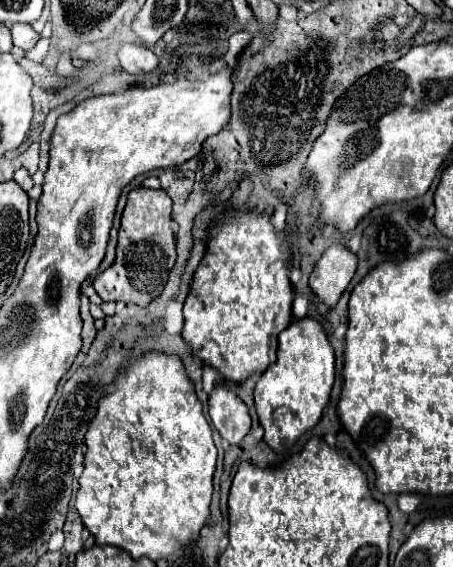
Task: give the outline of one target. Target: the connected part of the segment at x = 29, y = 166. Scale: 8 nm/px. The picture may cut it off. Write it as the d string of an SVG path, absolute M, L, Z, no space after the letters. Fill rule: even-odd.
M34 142L26 152L18 156L18 164L22 164L30 174L38 170L38 142Z

